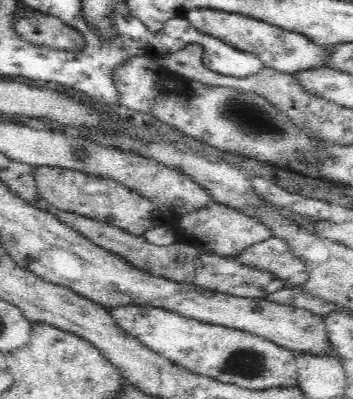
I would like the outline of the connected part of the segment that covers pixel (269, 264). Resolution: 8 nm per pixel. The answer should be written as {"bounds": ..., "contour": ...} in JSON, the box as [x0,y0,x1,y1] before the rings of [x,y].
{"bounds":[233,237,307,287],"contour":[[[271,237],[251,245],[233,256],[237,262],[258,270],[267,270],[281,280],[281,287],[303,286],[307,281],[305,264],[293,256],[287,242],[281,238]]]}

